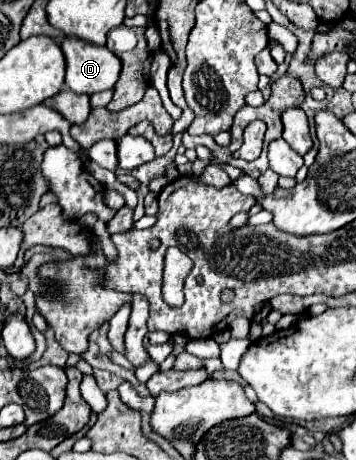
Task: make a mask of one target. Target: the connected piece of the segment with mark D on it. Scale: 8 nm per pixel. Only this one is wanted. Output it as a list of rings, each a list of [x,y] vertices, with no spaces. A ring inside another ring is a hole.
[[[63,39],[61,51],[67,63],[67,89],[79,95],[93,95],[115,87],[121,73],[121,61],[107,47],[87,45],[85,41],[75,39]]]

